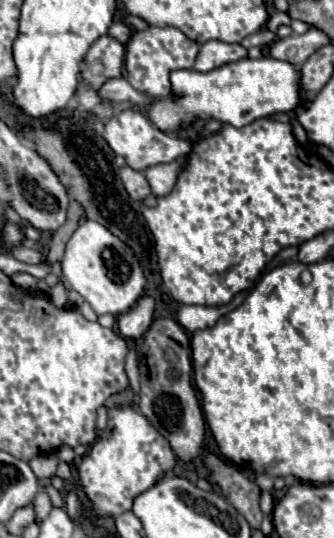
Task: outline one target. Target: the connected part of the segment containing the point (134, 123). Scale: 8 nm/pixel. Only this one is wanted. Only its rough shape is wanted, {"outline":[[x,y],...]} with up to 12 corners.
{"outline":[[140,110],[116,112],[104,138],[138,172],[190,152]]}

